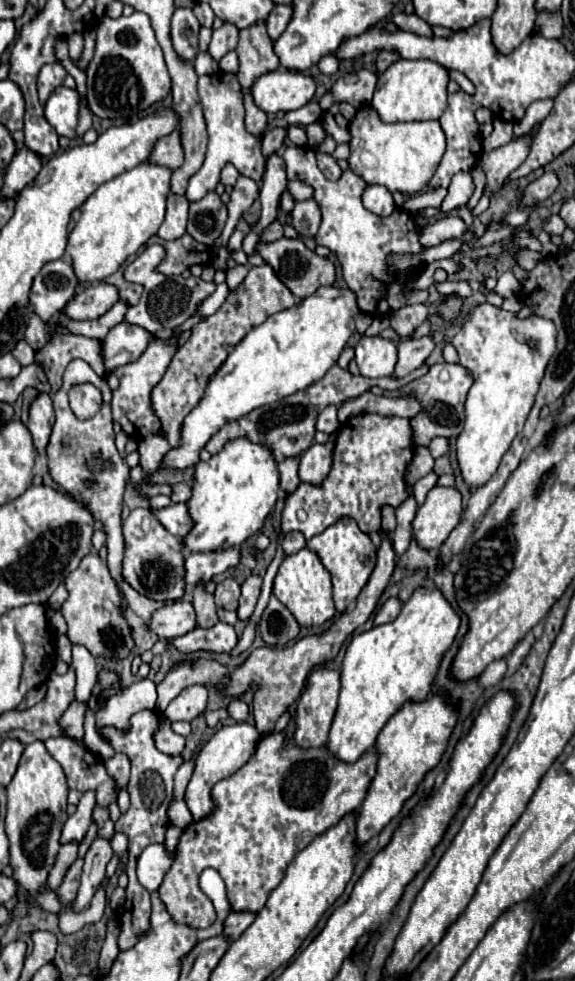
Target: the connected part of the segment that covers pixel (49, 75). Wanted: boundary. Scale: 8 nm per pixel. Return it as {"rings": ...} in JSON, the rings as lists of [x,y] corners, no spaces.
{"rings":[[[54,61],[50,65],[44,65],[38,73],[38,93],[40,93],[40,103],[46,103],[50,93],[62,85],[66,77],[66,69],[62,67],[60,61]]]}

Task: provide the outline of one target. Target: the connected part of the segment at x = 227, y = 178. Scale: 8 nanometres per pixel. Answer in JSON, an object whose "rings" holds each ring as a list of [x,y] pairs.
{"rings":[[[227,163],[221,171],[220,182],[224,185],[235,185],[239,176],[238,170],[231,163]]]}

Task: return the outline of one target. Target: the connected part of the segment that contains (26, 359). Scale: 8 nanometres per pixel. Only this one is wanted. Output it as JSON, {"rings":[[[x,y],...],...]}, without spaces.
{"rings":[[[24,340],[17,343],[12,354],[22,366],[30,365],[35,361],[35,351]]]}

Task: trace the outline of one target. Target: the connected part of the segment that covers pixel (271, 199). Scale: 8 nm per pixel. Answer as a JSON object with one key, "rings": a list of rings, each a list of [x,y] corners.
{"rings":[[[278,155],[268,157],[266,173],[264,173],[264,183],[262,183],[262,189],[260,189],[262,217],[252,227],[251,232],[245,237],[242,244],[242,250],[248,256],[254,252],[254,247],[263,229],[276,221],[276,217],[278,217],[278,203],[280,203],[280,197],[282,197],[282,193],[286,189],[286,183],[288,183],[288,179],[286,179],[284,159],[278,157]]]}

